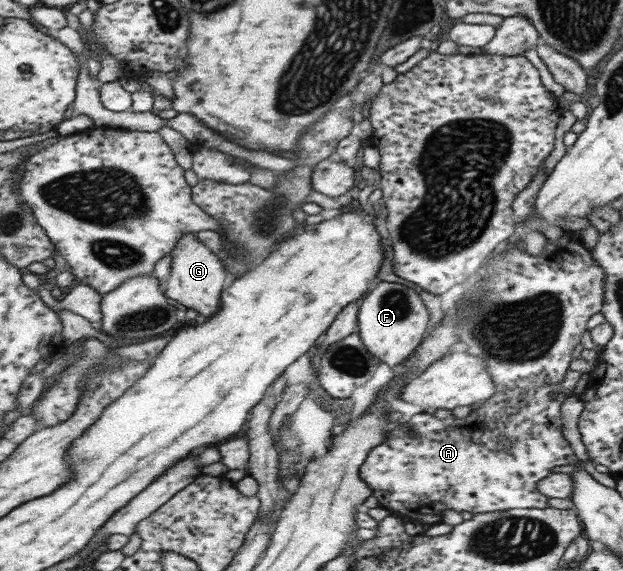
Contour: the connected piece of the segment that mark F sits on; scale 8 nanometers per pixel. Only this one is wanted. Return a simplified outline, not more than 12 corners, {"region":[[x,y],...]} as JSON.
{"region":[[379,281],[363,294],[358,337],[393,368],[422,343],[427,309]]}

